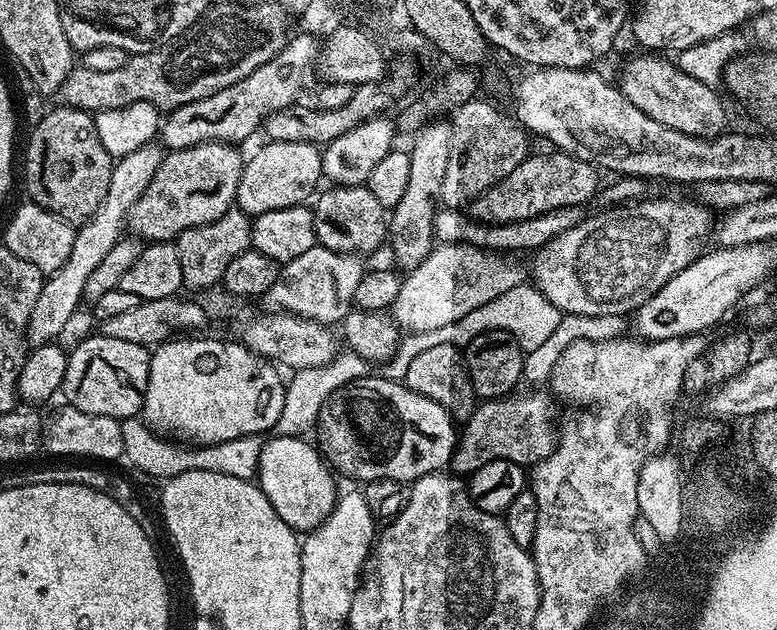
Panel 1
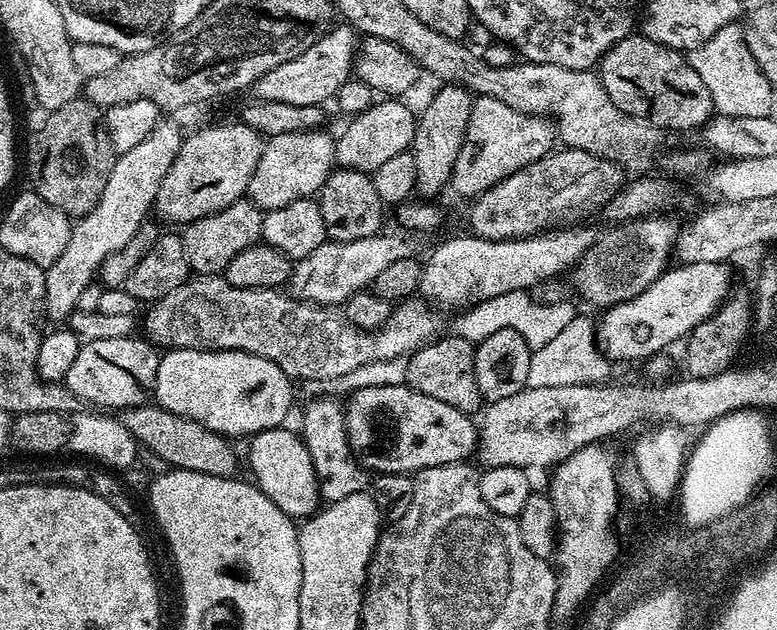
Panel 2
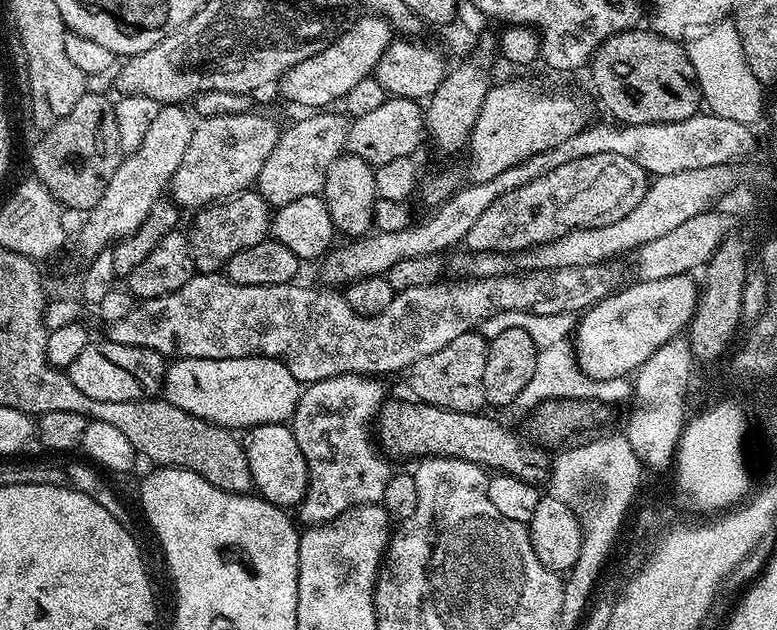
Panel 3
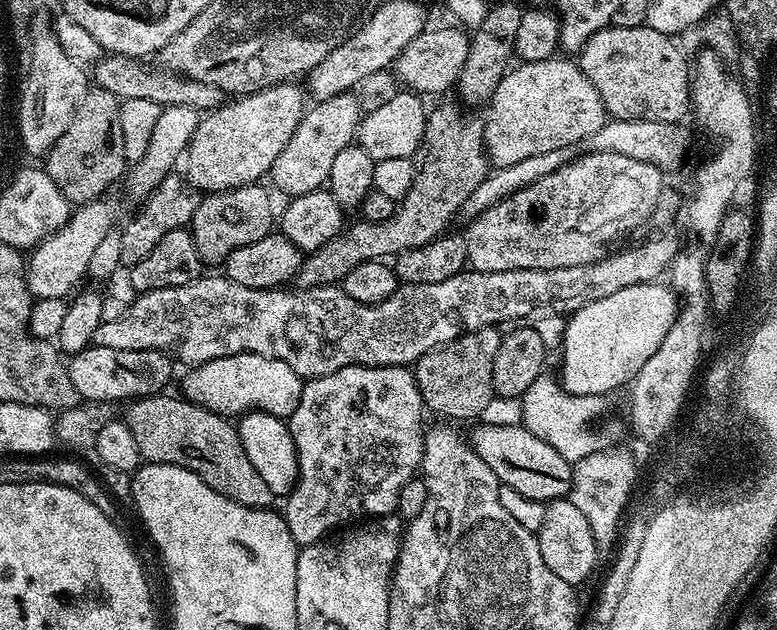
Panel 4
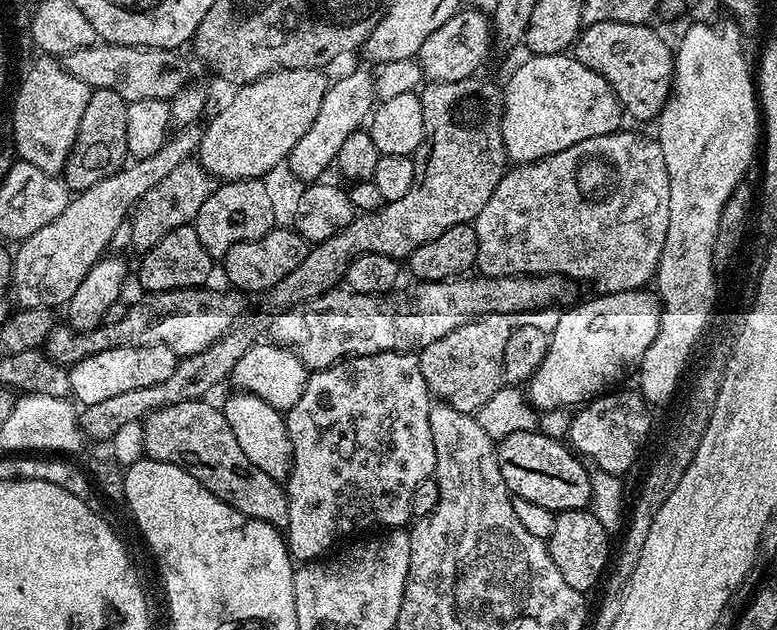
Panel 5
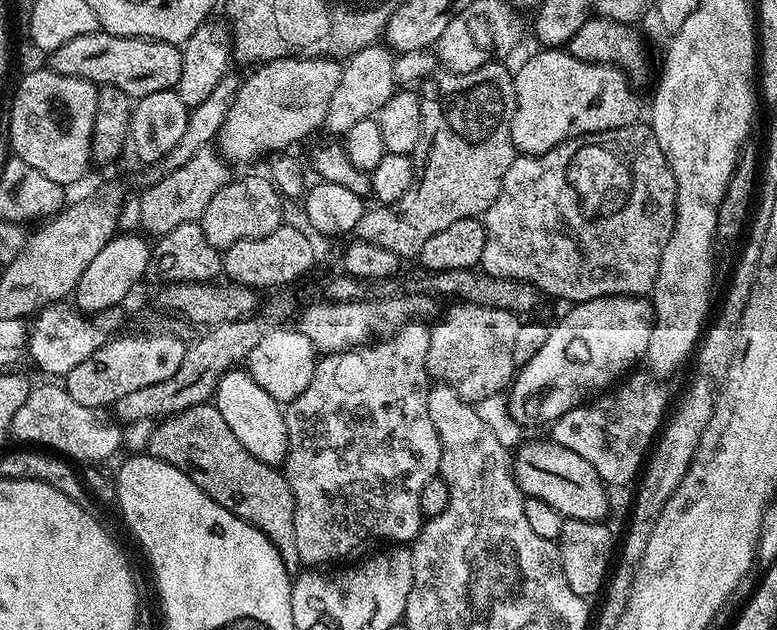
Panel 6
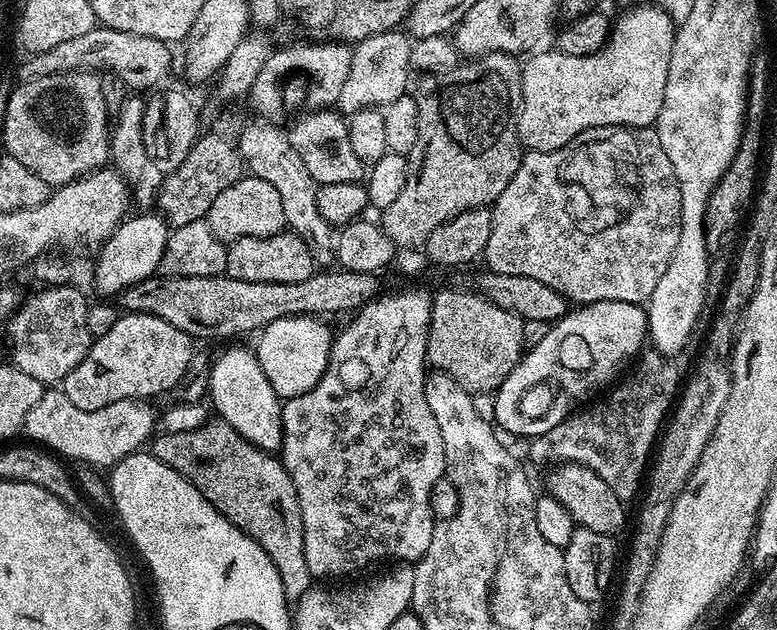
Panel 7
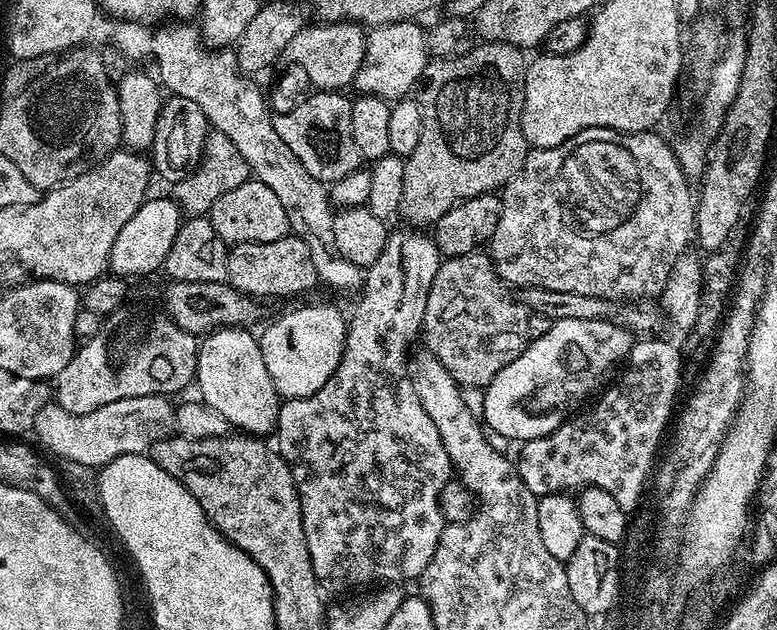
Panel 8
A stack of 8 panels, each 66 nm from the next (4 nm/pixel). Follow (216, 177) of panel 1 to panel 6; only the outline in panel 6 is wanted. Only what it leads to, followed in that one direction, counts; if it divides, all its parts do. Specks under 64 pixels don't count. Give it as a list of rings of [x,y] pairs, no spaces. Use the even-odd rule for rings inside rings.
[[[287,56],[259,65],[253,76],[239,81],[236,97],[220,128],[220,156],[233,165],[244,164],[258,159],[260,152],[276,154],[291,149],[288,148],[291,144],[306,139],[315,128],[323,129],[330,97],[338,86],[341,71],[339,59],[322,56]]]

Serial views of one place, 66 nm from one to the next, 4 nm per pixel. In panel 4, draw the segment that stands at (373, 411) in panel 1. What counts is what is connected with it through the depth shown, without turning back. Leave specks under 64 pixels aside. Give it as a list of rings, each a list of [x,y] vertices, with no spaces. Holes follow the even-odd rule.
[[[480,422],[470,435],[472,449],[494,470],[501,485],[510,490],[518,490],[518,494],[535,500],[563,500],[572,488],[573,465],[569,464],[550,442],[542,442],[542,438],[534,438],[523,423],[516,424],[484,424]]]

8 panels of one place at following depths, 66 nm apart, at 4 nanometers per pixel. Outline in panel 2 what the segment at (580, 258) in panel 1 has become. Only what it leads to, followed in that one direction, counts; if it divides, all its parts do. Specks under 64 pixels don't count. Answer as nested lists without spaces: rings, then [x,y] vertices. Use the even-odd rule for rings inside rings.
[[[653,214],[641,219],[632,219],[621,223],[619,226],[612,226],[609,232],[600,232],[596,241],[588,247],[588,252],[581,257],[580,261],[571,269],[572,284],[576,287],[576,292],[584,300],[589,300],[592,304],[597,304],[600,310],[607,310],[616,304],[621,304],[627,300],[632,300],[646,286],[650,286],[669,267],[670,257],[676,247],[676,233],[678,224],[672,220],[667,220],[664,214]]]

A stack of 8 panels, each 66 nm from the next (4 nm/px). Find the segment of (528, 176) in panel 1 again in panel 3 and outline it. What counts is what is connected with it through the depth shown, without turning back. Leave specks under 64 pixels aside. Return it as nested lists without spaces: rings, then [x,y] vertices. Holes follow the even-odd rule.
[[[590,154],[590,158],[574,158],[572,162],[566,162],[564,166],[558,166],[556,170],[550,170],[548,174],[542,174],[540,178],[534,178],[524,186],[518,186],[516,190],[502,194],[490,206],[486,206],[486,210],[479,215],[474,226],[470,226],[470,230],[464,235],[464,244],[467,251],[472,254],[526,252],[539,244],[562,238],[562,234],[573,232],[575,228],[597,228],[626,218],[626,214],[630,214],[630,210],[634,210],[634,206],[642,202],[649,187],[649,173],[644,172],[642,166],[638,166],[638,162],[622,158],[622,154]]]

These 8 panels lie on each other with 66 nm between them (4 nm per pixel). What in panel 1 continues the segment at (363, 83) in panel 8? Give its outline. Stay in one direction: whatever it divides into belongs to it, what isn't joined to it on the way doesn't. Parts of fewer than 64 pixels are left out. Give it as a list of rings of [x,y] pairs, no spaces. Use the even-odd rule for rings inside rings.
[[[268,140],[265,145],[265,148],[258,149],[252,157],[249,155],[245,159],[242,178],[236,191],[235,207],[241,208],[247,216],[253,218],[270,210],[286,210],[290,206],[307,205],[321,187],[324,175],[322,151],[317,145],[310,142],[273,140]]]

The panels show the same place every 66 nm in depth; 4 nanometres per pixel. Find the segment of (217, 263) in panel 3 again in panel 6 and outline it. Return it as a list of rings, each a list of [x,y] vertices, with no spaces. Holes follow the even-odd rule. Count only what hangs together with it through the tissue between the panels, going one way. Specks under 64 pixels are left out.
[[[267,175],[244,176],[241,180],[232,178],[214,195],[198,223],[210,246],[223,250],[234,246],[234,242],[242,242],[246,238],[266,238],[266,234],[278,230],[285,219],[283,203],[285,201],[279,190]]]

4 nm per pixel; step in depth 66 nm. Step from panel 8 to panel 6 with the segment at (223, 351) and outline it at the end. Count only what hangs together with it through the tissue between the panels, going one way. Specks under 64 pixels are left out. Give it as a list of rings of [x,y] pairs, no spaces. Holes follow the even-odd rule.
[[[229,370],[218,382],[214,397],[216,409],[226,418],[226,426],[234,430],[238,442],[258,458],[258,462],[266,462],[273,466],[283,465],[288,459],[288,435],[284,421],[284,408],[254,378],[247,370]]]

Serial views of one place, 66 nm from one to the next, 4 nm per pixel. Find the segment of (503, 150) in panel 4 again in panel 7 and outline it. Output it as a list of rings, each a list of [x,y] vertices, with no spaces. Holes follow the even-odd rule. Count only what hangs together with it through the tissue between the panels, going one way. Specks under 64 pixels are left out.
[[[652,4],[628,8],[617,20],[615,18],[607,43],[594,53],[576,57],[549,50],[527,57],[528,64],[526,60],[520,73],[520,110],[516,117],[516,129],[525,149],[534,152],[558,150],[558,146],[566,146],[566,142],[591,128],[650,128],[655,125],[662,108],[677,25],[661,7]]]

